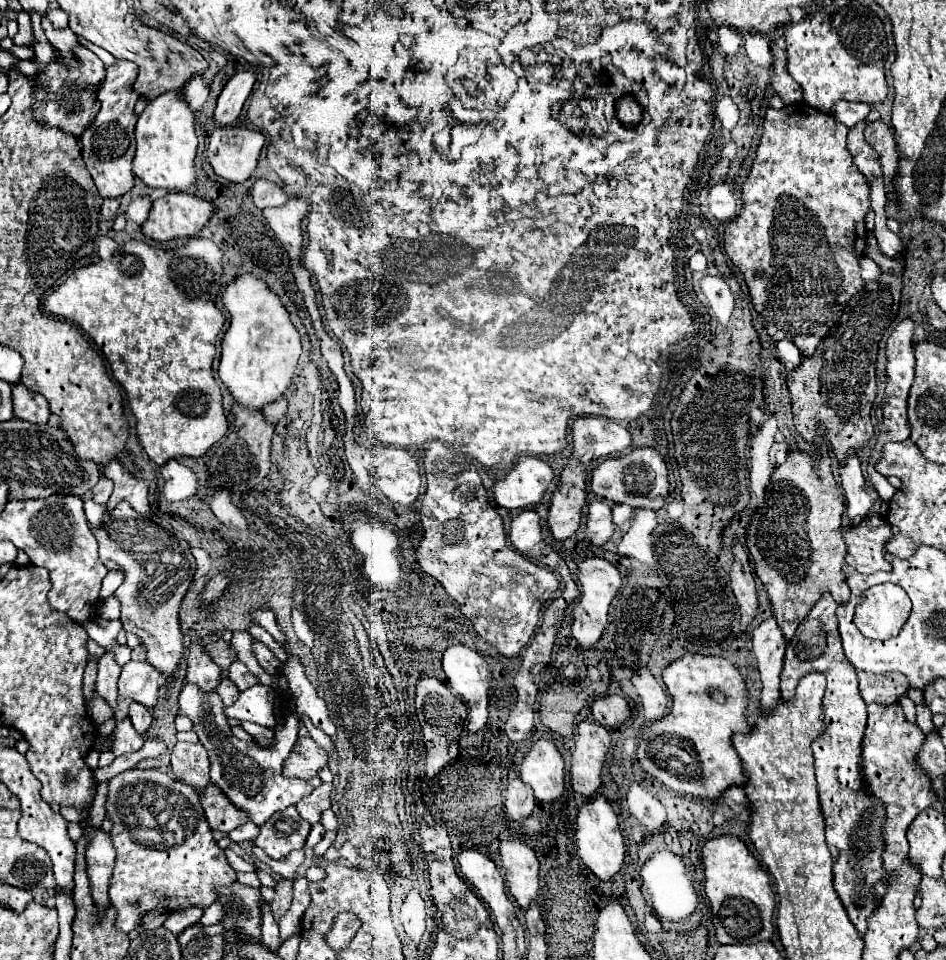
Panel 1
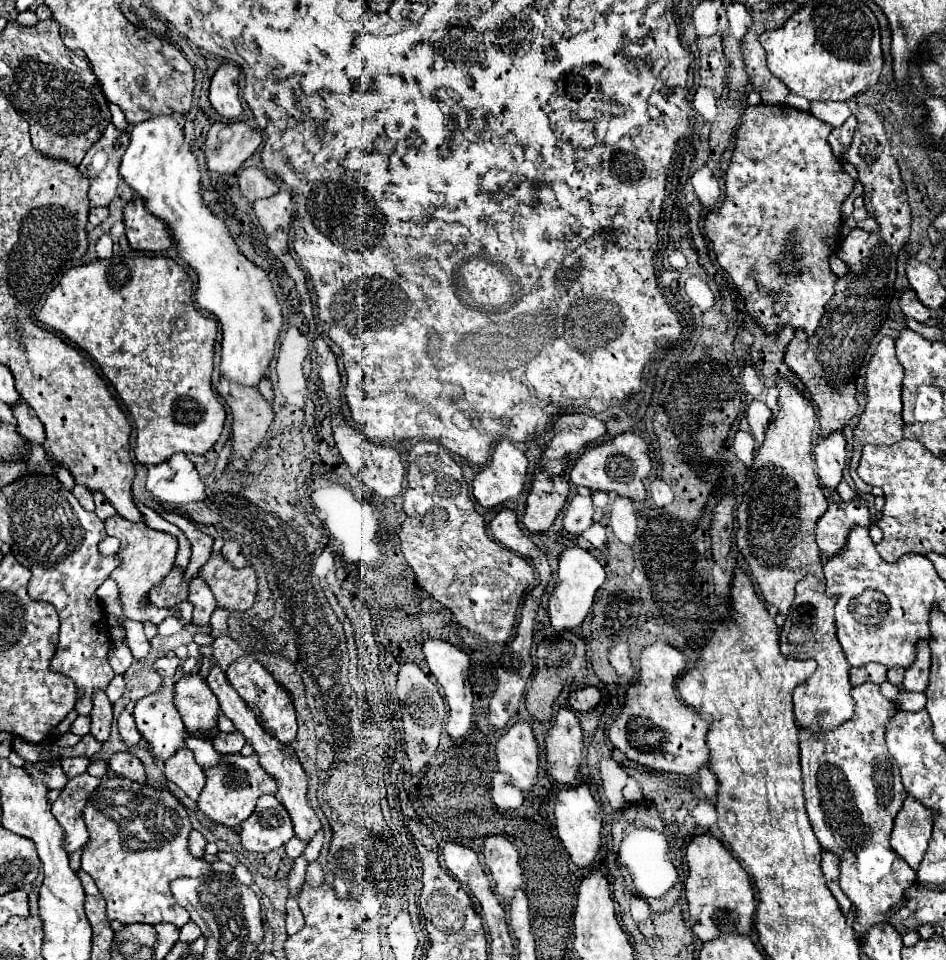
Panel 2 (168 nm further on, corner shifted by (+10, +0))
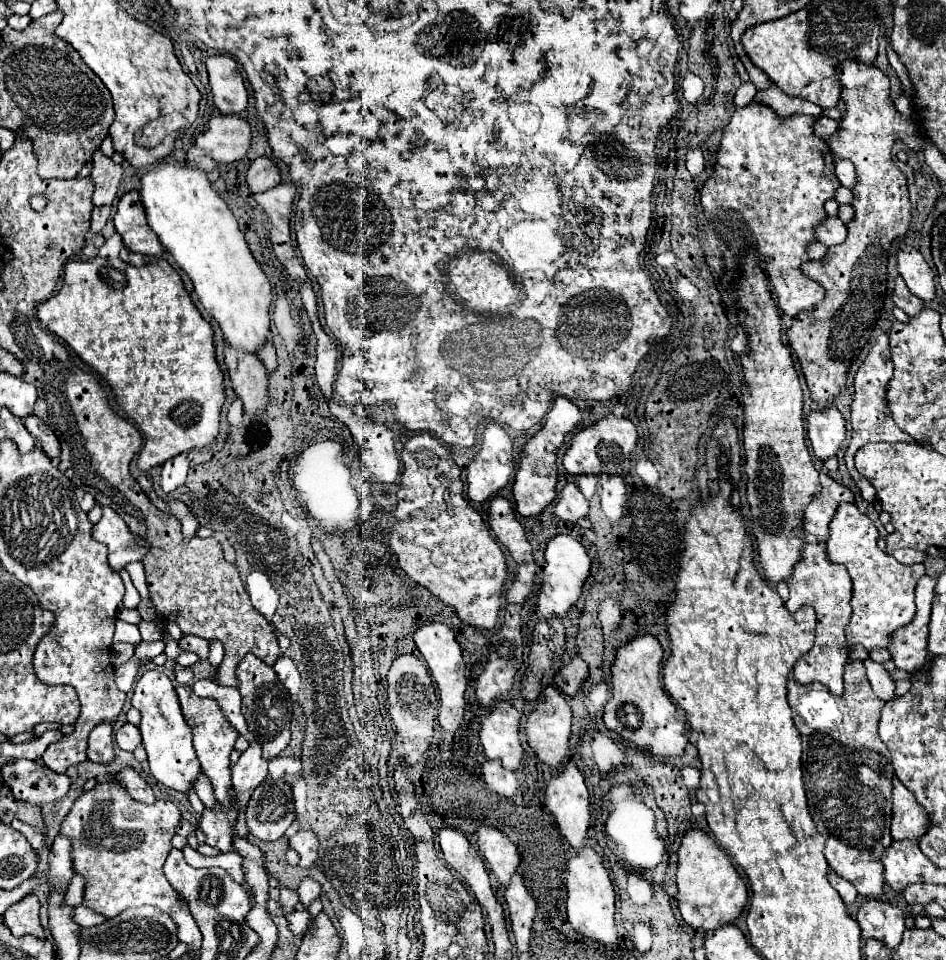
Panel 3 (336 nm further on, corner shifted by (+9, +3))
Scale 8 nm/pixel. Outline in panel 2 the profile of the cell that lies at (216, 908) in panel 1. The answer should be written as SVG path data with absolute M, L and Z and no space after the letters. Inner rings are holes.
M188 922L182 930L180 930L180 940L182 942L194 942L194 940L198 940L202 936L202 932L200 932L200 928L194 924L194 922Z

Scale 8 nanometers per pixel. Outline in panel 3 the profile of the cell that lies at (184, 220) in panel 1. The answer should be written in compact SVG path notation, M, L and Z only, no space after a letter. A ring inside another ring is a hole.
M129 191L119 199L113 221L117 233L123 237L123 243L129 251L143 255L161 255L165 251L165 247L145 219L145 209L137 191Z

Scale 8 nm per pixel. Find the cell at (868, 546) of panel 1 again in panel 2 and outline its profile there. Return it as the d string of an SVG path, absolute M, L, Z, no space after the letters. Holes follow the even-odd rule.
M830 498L826 514L816 522L816 542L824 556L834 556L848 538L852 526L870 526L870 512L862 498L854 498L850 502Z

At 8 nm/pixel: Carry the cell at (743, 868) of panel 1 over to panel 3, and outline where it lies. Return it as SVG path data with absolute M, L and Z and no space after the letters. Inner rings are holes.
M689 829L679 847L677 861L677 901L681 917L697 931L715 931L721 925L735 923L747 905L749 891L731 857L701 829Z

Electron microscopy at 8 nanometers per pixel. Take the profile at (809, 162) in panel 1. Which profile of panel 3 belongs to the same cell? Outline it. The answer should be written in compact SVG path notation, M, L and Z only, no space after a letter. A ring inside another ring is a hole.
M763 103L737 107L721 137L721 149L717 153L715 173L711 179L707 179L707 183L701 189L703 213L719 231L735 233L737 229L743 229L751 235L753 249L757 255L757 265L763 269L765 277L769 279L769 289L775 297L777 307L789 317L797 317L799 311L813 311L825 299L823 285L801 273L801 265L809 261L807 247L809 243L817 241L815 235L817 227L823 225L823 221L829 217L827 211L823 209L825 201L833 199L837 189L841 187L835 175L835 165L829 145L813 131L815 121L817 121L815 115L799 115L799 113L781 117Z

